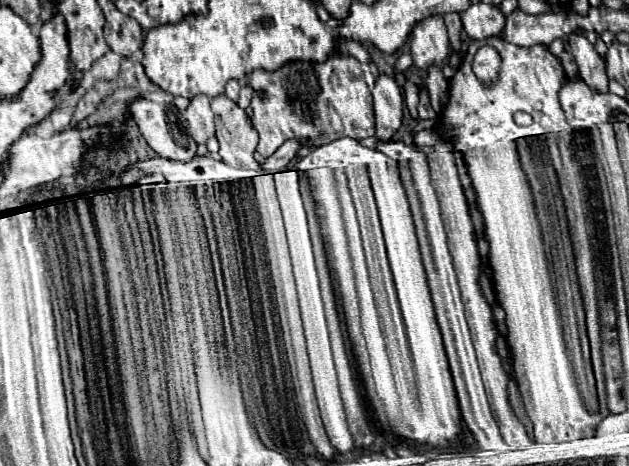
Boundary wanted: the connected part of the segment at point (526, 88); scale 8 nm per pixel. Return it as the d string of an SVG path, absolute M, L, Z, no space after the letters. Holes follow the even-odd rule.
M500 36L486 38L484 42L474 40L458 66L456 76L450 80L450 100L438 118L436 128L442 136L454 140L454 150L464 152L470 178L478 194L478 204L486 224L486 238L490 242L490 266L494 270L494 288L498 292L496 300L506 312L506 342L508 346L512 344L514 372L522 372L522 366L526 366L528 392L524 394L524 406L534 424L536 442L566 442L594 436L596 426L602 420L600 412L590 414L586 410L574 380L572 362L564 348L562 322L554 300L550 272L546 266L542 230L536 220L534 198L516 148L518 138L570 130L562 126L566 124L566 116L558 104L558 90L564 82L564 68L546 46L536 44L522 48L504 42ZM480 44L494 46L502 56L500 80L496 84L482 84L470 68L472 56ZM518 110L530 112L534 124L526 128L518 126L512 118Z

